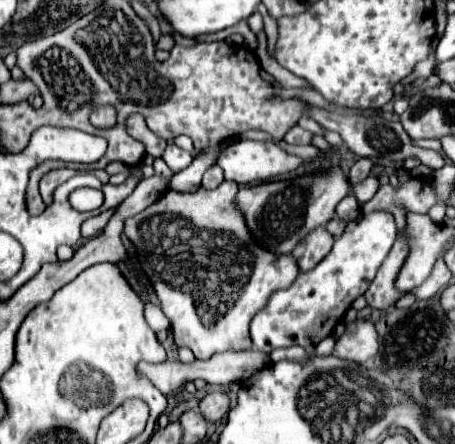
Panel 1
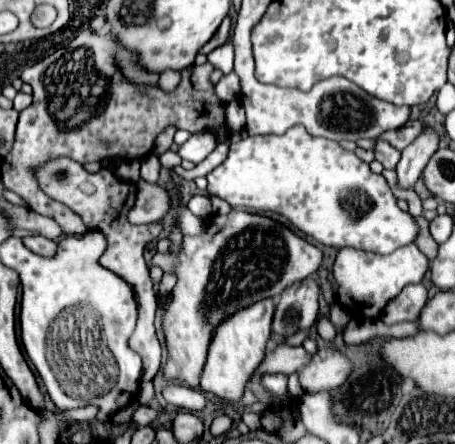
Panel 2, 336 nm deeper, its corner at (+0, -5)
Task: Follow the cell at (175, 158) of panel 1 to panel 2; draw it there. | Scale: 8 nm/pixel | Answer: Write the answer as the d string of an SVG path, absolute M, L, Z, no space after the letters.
M198 132L186 144L180 146L178 154L184 160L190 160L190 162L198 164L214 150L214 146L216 146L216 136L212 132Z

